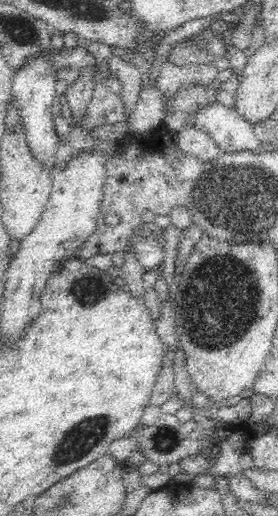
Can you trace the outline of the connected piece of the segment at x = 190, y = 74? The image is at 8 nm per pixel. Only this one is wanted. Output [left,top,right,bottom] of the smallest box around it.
[156,60,221,113]

